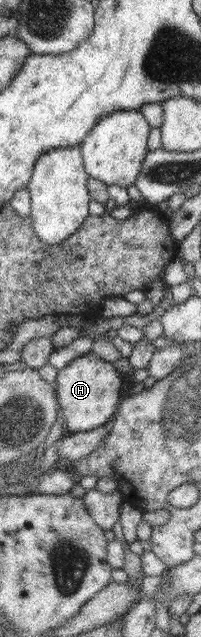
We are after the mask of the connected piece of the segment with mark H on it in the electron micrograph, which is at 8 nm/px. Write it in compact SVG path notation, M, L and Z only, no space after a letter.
M87 353L68 363L58 371L55 381L61 415L64 416L66 433L91 431L99 426L109 425L123 400L123 377L114 363Z

